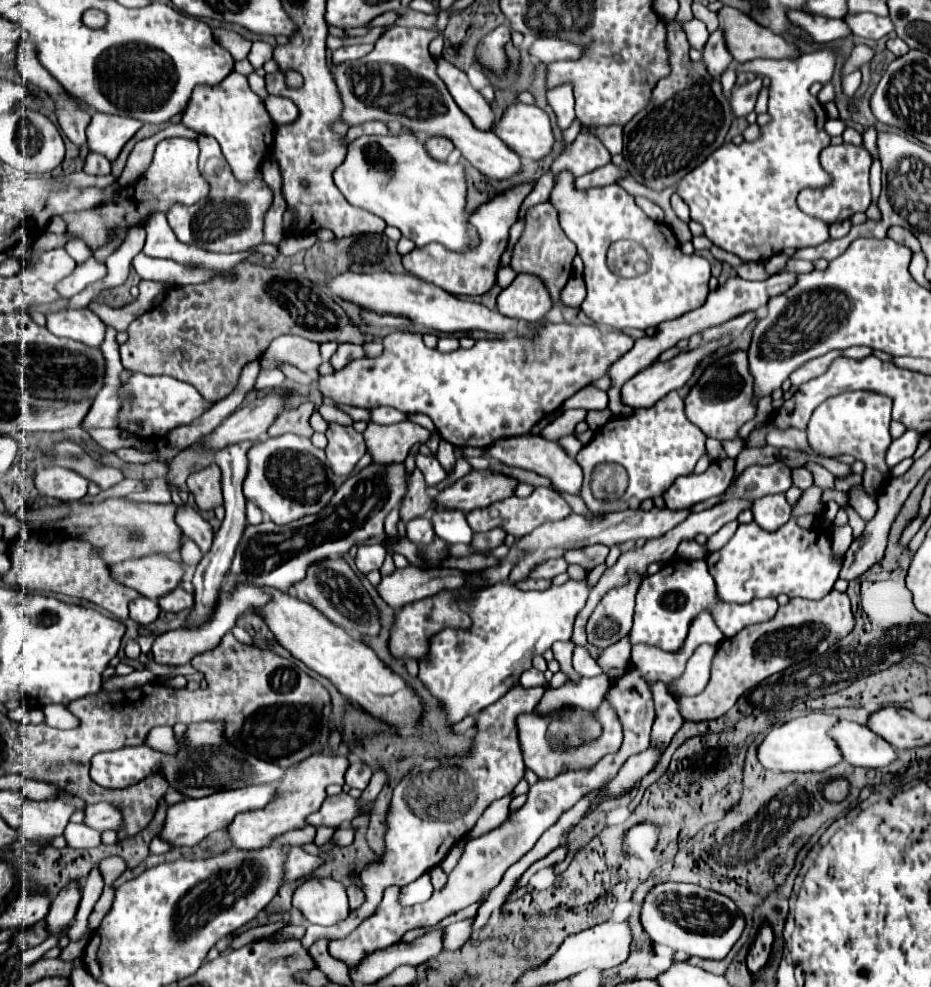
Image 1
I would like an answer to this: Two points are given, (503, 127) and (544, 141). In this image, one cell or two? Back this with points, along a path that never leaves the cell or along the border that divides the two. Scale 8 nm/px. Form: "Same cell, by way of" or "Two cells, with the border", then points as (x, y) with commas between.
Same cell, by way of (528, 130)

